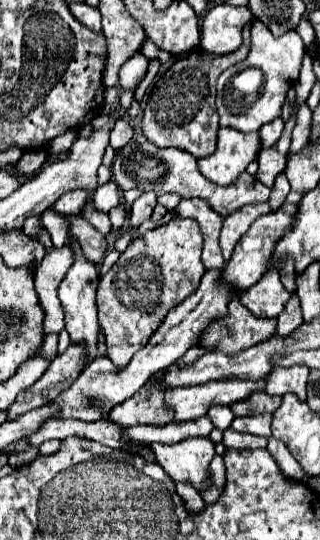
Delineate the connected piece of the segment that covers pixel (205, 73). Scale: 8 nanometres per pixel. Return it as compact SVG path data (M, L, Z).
M251 23L245 27L245 43L241 45L241 49L227 53L225 57L209 57L209 53L205 53L203 49L195 49L185 57L179 57L173 61L173 65L167 69L165 75L161 75L147 99L147 107L145 107L145 115L143 115L143 135L155 143L157 147L177 147L181 151L187 151L191 155L195 155L197 159L201 157L209 157L215 149L217 143L217 127L219 127L219 115L217 115L217 107L215 107L215 83L217 77L231 65L235 65L237 61L243 61L247 57L249 51L249 27Z

